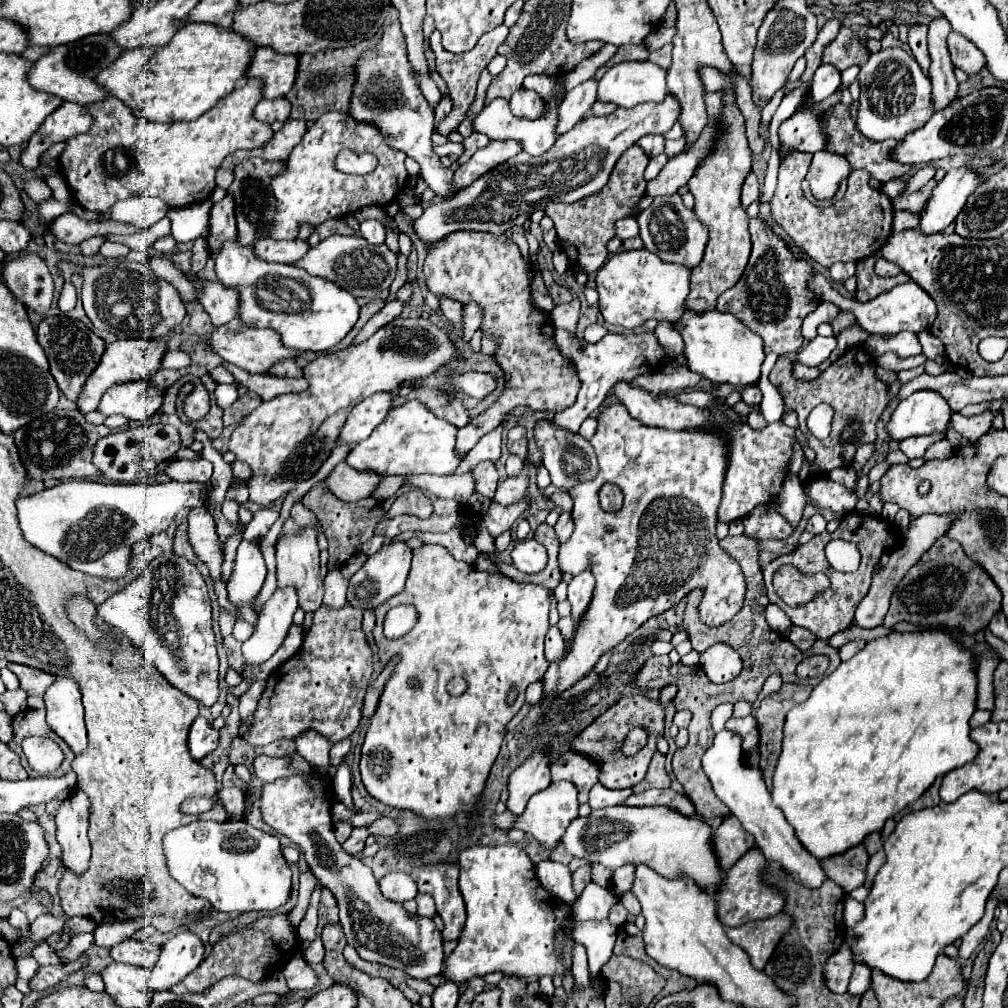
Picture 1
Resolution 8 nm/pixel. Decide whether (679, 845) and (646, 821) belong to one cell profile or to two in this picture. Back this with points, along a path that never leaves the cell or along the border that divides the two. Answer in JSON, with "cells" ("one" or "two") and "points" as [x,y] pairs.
{"cells":"one","points":[[663,829]]}

